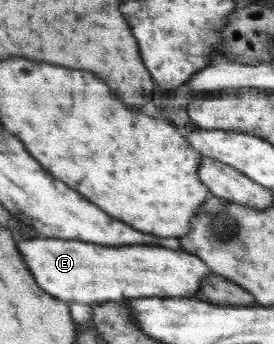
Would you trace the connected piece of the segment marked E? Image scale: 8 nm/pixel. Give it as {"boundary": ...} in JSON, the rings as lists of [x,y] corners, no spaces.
{"boundary":[[[32,237],[18,239],[17,248],[22,254],[24,263],[35,277],[36,283],[43,291],[63,300],[63,302],[80,302],[89,304],[107,301],[122,301],[136,298],[176,298],[196,297],[196,289],[200,287],[202,279],[210,271],[204,261],[188,252],[176,252],[162,246],[108,246],[84,243],[80,240],[60,240],[54,238]]]}

